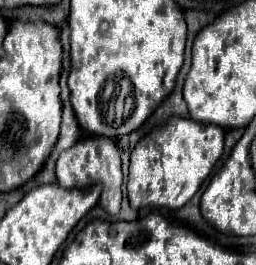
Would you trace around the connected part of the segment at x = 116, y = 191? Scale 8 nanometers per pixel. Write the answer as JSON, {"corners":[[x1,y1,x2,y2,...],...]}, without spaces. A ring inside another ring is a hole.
{"corners":[[84,136,76,146,64,150,60,158,56,160,56,178,60,186,66,188,84,188,90,184,100,184,102,190,102,208,110,214,116,216,120,210,120,200,122,200,122,160,120,160,120,150,112,138,104,136]]}

